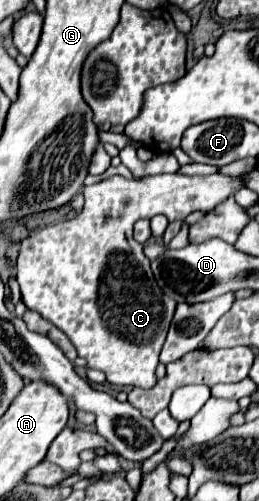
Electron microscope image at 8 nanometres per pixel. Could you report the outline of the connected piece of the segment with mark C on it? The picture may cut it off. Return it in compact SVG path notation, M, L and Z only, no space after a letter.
M158 174L158 176L148 176L148 178L132 178L132 180L126 180L122 176L112 176L108 180L102 180L94 186L84 186L84 210L72 218L72 220L66 220L66 222L58 222L54 226L46 226L42 230L36 230L34 234L26 236L20 246L20 256L18 256L18 268L16 268L16 280L20 284L20 294L22 294L22 302L26 304L26 308L30 310L36 310L42 318L50 320L56 328L60 328L68 338L70 342L74 344L76 352L80 358L86 358L88 362L88 368L96 368L96 370L102 370L106 374L106 382L112 384L112 386L128 386L128 388L152 388L158 378L156 378L156 366L158 366L158 354L162 350L162 344L166 340L166 334L168 334L168 328L164 328L164 296L160 286L154 282L154 276L152 276L152 270L150 270L150 260L142 254L142 244L138 244L134 238L132 238L132 226L138 218L152 218L156 216L154 212L166 212L164 216L174 222L174 220L184 220L188 214L192 212L208 212L212 210L216 204L220 204L222 200L228 198L228 194L240 190L240 180L238 178L232 178L232 176L222 176L222 174L210 174L210 176L184 176L184 174Z

